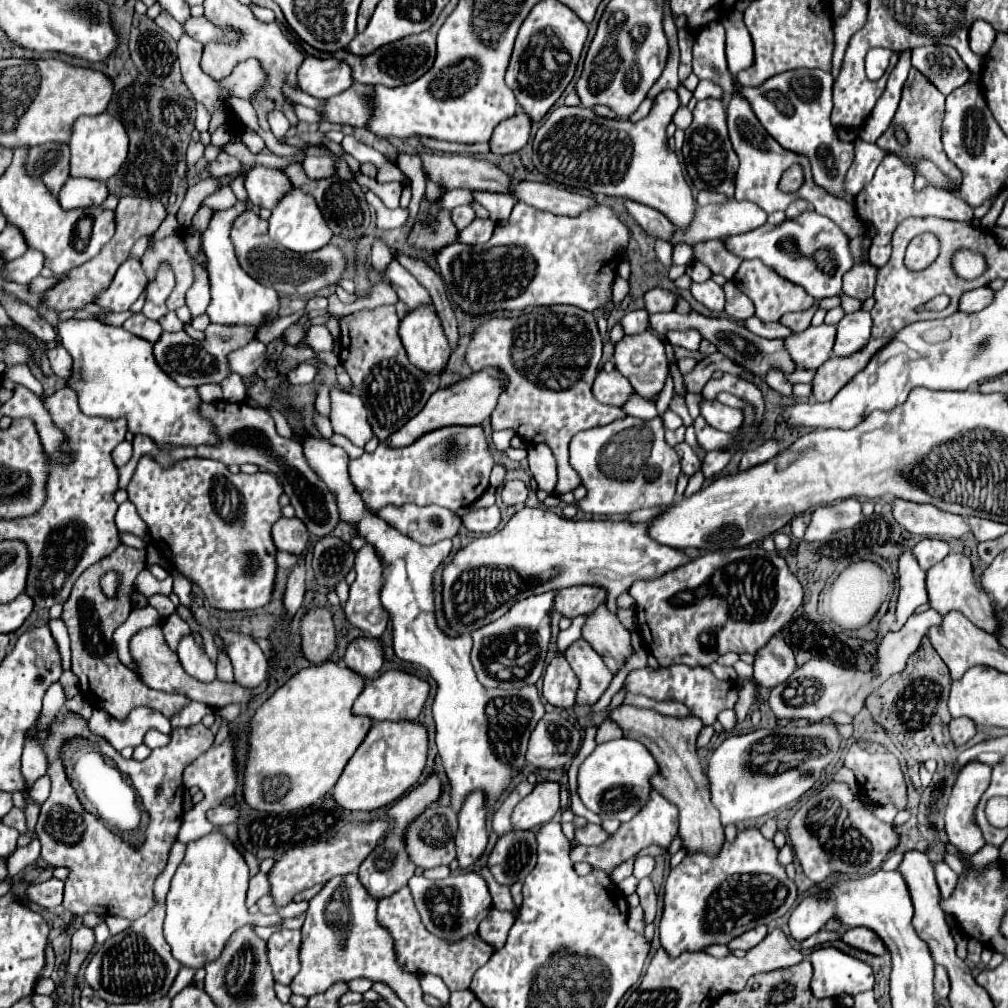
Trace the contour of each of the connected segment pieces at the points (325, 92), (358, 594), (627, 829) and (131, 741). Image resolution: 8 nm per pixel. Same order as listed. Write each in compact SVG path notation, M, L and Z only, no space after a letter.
M305 57L297 73L297 85L311 97L329 99L353 85L351 67L345 61L337 61L333 57Z
M363 545L361 551L355 557L355 571L357 571L357 579L349 589L349 601L343 607L345 617L351 625L359 627L361 631L365 631L369 637L379 639L383 635L383 631L387 629L387 621L389 621L389 613L383 609L381 601L379 601L379 589L383 585L383 561L379 559L379 555L375 553L373 545Z
M651 791L651 797L647 797L647 801L649 801L649 805L643 805L643 809L631 821L621 823L617 833L613 833L605 843L595 845L595 847L585 847L585 845L575 847L571 851L571 861L587 861L589 865L599 867L607 875L611 875L611 869L615 865L619 865L619 863L627 861L629 857L637 855L643 847L649 847L653 843L657 843L657 845L671 845L673 837L677 835L679 811L669 801L661 801L661 795L657 791Z
M137 707L125 719L117 721L103 709L95 709L89 719L89 731L97 737L107 739L117 751L125 747L137 747L143 743L143 737L149 729L157 729L161 733L171 731L171 723L159 711Z

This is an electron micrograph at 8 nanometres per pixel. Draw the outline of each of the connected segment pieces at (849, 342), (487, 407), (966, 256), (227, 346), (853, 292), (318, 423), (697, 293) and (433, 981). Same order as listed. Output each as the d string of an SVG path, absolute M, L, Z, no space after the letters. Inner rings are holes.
M859 311L845 315L837 325L837 339L833 353L839 357L847 357L867 345L871 337L871 315L869 311Z
M483 369L479 373L473 373L469 379L455 383L453 387L439 389L431 395L431 399L427 401L425 409L419 411L419 415L407 421L403 429L391 433L385 445L391 445L395 449L403 445L411 445L411 441L417 441L419 437L423 437L423 433L431 433L431 429L443 429L447 425L481 425L493 413L497 399L505 387L507 387L507 379L503 377L503 373L499 373L497 369Z
M957 251L953 257L953 267L959 277L963 279L975 279L985 271L985 259L977 253L969 251Z
M209 323L209 327L205 329L203 341L191 339L185 331L163 333L159 341L153 345L153 349L161 369L169 377L173 377L181 387L189 387L189 385L199 387L205 383L221 383L223 379L227 379L231 375L227 355L239 347L245 347L253 339L255 337L251 337L251 329L243 329L243 325L239 325L239 329L225 329L225 325Z
M865 263L865 265L855 265L845 277L843 277L843 293L855 299L869 299L875 289L875 279L877 279L877 267Z
M315 411L315 413L313 413L313 425L315 425L315 427L317 427L317 431L321 433L321 437L329 439L329 437L333 435L333 429L331 429L331 425L329 425L329 419L327 419L327 417L323 417L319 411Z
M715 281L693 283L691 293L707 309L711 309L715 313L723 313L723 309L725 309L725 293L723 293L723 287L719 287Z
M423 975L421 977L421 987L423 987L425 993L437 997L443 1003L443 1007L449 1003L449 995L451 993L449 993L447 985L443 985L443 981L439 977L435 977L435 975Z

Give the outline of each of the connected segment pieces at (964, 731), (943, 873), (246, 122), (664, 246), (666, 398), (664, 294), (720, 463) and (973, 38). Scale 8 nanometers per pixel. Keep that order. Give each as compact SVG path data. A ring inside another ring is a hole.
M959 717L959 719L953 719L949 723L949 733L951 733L953 743L957 747L961 747L961 745L965 745L977 733L977 727L967 717Z
M937 861L937 863L933 863L933 867L935 867L935 879L941 889L941 895L949 897L957 885L957 873L945 861Z
M231 93L227 97L227 101L231 103L231 109L233 109L233 113L237 115L237 119L241 121L243 127L251 127L251 129L259 131L259 127L257 127L257 115L255 115L255 109L253 109L253 105L249 101L239 99L239 97L231 95Z
M657 239L657 241L655 241L655 253L657 253L659 261L661 261L665 267L669 267L669 263L671 263L671 251L673 251L673 245L671 245L671 243L665 243L663 239Z
M669 371L665 386L660 392L658 400L656 401L656 408L659 417L661 417L667 411L674 392L673 378Z
M655 287L645 293L645 309L649 313L659 313L659 311L675 311L677 301L681 299L679 293Z
M725 449L725 451L711 451L711 453L707 453L705 463L703 463L703 473L705 473L705 477L715 477L715 475L719 475L719 473L723 471L723 467L725 467L731 459L733 459L733 455L727 453L727 449Z
M975 21L969 29L969 46L973 53L985 55L991 47L991 41L995 41L995 29L985 21Z

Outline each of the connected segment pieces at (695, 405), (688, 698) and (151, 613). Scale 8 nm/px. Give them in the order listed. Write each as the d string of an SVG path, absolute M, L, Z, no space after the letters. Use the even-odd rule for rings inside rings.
M688 393L685 396L685 402L693 420L695 420L700 415L699 405L703 399L704 398L701 394Z
M671 665L671 667L645 667L637 669L627 677L627 689L635 693L643 693L657 701L681 701L685 703L695 717L703 721L703 725L713 725L717 721L719 711L731 709L737 701L737 683L717 679L709 667L687 667L687 665Z
M150 605L140 609L133 609L131 615L127 617L127 621L115 631L115 645L117 645L117 653L119 653L119 659L129 667L129 669L137 670L137 663L133 661L133 657L129 655L129 649L127 649L127 639L137 633L139 629L145 629L145 627L151 627L151 625L158 625L161 623L161 616L157 610Z

